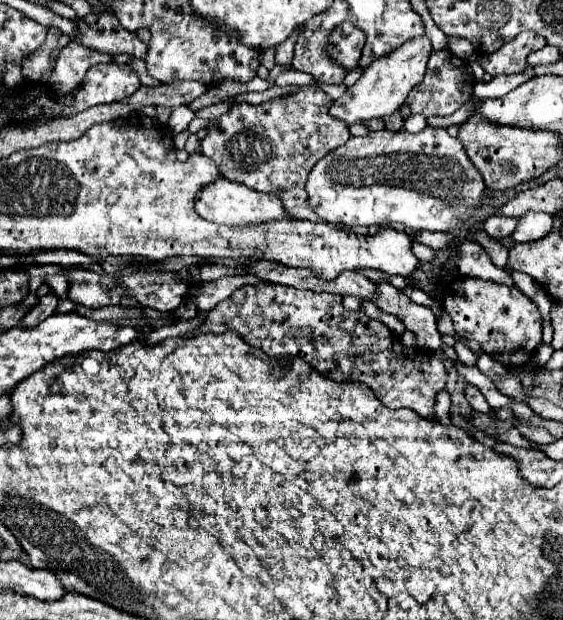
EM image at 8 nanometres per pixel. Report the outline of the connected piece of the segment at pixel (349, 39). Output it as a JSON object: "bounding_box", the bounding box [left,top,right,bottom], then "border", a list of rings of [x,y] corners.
{"bounding_box":[330,23,364,69],"border":[[[340,23],[330,37],[330,51],[334,59],[340,59],[346,69],[354,69],[358,65],[360,53],[364,47],[364,33],[352,23]]]}

